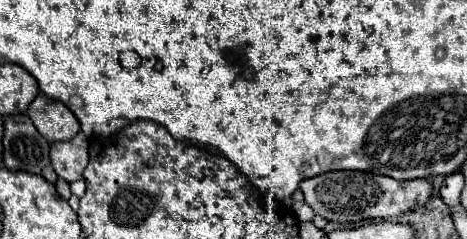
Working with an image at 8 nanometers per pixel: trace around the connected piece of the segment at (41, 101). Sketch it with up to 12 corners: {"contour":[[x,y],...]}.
{"contour":[[38,93],[28,117],[50,143],[80,133],[74,113]]}

